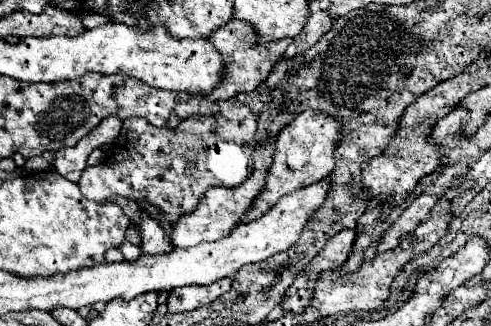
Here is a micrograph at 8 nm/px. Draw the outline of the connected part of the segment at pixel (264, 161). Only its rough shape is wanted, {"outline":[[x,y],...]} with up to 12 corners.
{"outline":[[274,139],[254,149],[238,187],[212,187],[172,223],[172,243],[192,247],[236,227],[264,185]]}

